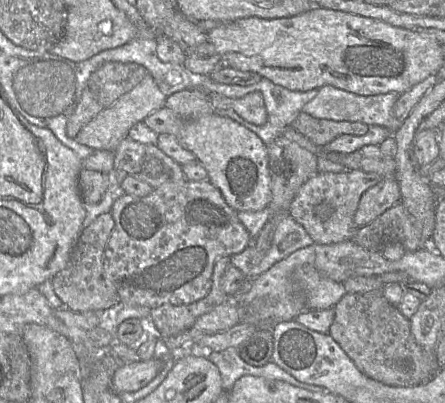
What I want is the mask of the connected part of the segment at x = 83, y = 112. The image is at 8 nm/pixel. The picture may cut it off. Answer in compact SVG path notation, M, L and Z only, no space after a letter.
M106 62L95 70L89 77L83 89L81 99L68 119L66 132L70 138L74 138L80 129L95 118L101 111L113 105L122 95L131 91L138 85L147 69L137 63Z

